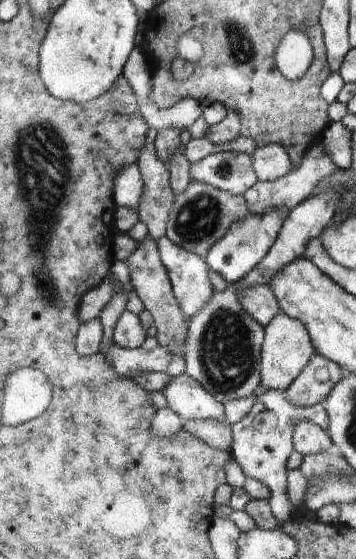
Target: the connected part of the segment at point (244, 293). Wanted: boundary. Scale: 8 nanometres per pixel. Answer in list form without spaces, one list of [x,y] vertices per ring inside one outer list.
[[[255,285],[240,291],[241,304],[265,328],[282,312],[280,302],[269,285]]]

